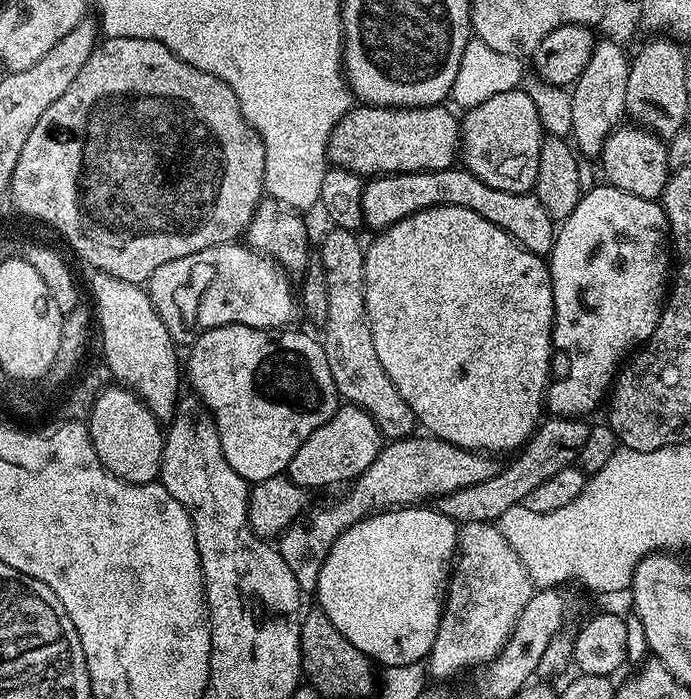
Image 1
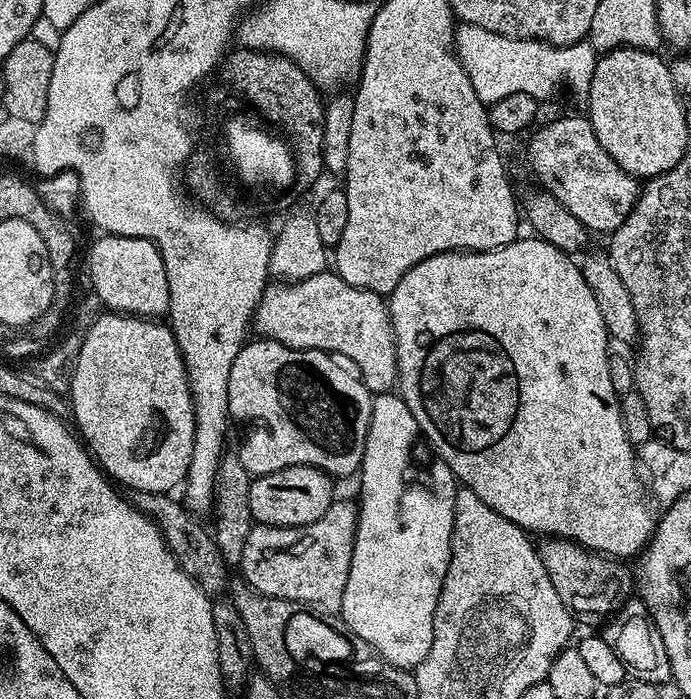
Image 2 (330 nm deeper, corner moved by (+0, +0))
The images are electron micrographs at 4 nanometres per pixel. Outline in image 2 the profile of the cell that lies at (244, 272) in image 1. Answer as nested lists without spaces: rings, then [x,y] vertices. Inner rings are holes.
[[[325,270],[310,278],[295,282],[269,283],[256,308],[254,328],[255,331],[256,328],[260,331],[257,333],[261,337],[277,340],[287,348],[316,348],[320,352],[335,354],[337,357],[343,358],[355,369],[369,392],[373,394],[393,391],[394,385],[397,383],[396,335],[392,329],[392,319],[388,313],[385,297],[378,292],[350,286],[350,282],[337,276],[335,271]]]

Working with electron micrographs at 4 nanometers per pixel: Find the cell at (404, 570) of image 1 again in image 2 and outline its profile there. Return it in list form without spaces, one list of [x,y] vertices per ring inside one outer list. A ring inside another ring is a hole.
[[[395,391],[375,393],[364,456],[358,469],[360,500],[354,554],[339,611],[355,639],[364,640],[377,656],[405,670],[415,670],[426,654],[430,654],[430,642],[434,638],[434,610],[450,566],[454,498],[458,487],[450,466],[443,462],[436,462],[428,472],[428,481],[420,484],[412,465],[412,443],[416,436],[418,440],[416,419],[414,414],[410,414],[410,406],[406,406],[404,397]]]

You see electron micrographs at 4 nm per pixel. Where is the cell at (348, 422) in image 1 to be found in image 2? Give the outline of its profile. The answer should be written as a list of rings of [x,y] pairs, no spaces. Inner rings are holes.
[[[299,464],[278,470],[274,474],[255,477],[249,486],[249,508],[256,524],[269,524],[275,528],[293,528],[314,522],[326,514],[326,510],[334,503],[332,496],[333,477],[324,471],[323,467],[310,464]]]

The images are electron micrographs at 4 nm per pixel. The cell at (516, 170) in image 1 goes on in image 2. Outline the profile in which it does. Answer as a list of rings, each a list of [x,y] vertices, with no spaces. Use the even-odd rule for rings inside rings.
[[[587,115],[564,116],[553,124],[548,124],[532,140],[528,148],[528,160],[532,170],[540,179],[539,187],[549,192],[578,222],[584,224],[589,233],[616,231],[630,214],[640,196],[641,185],[637,177],[622,170],[598,142],[594,126]]]

